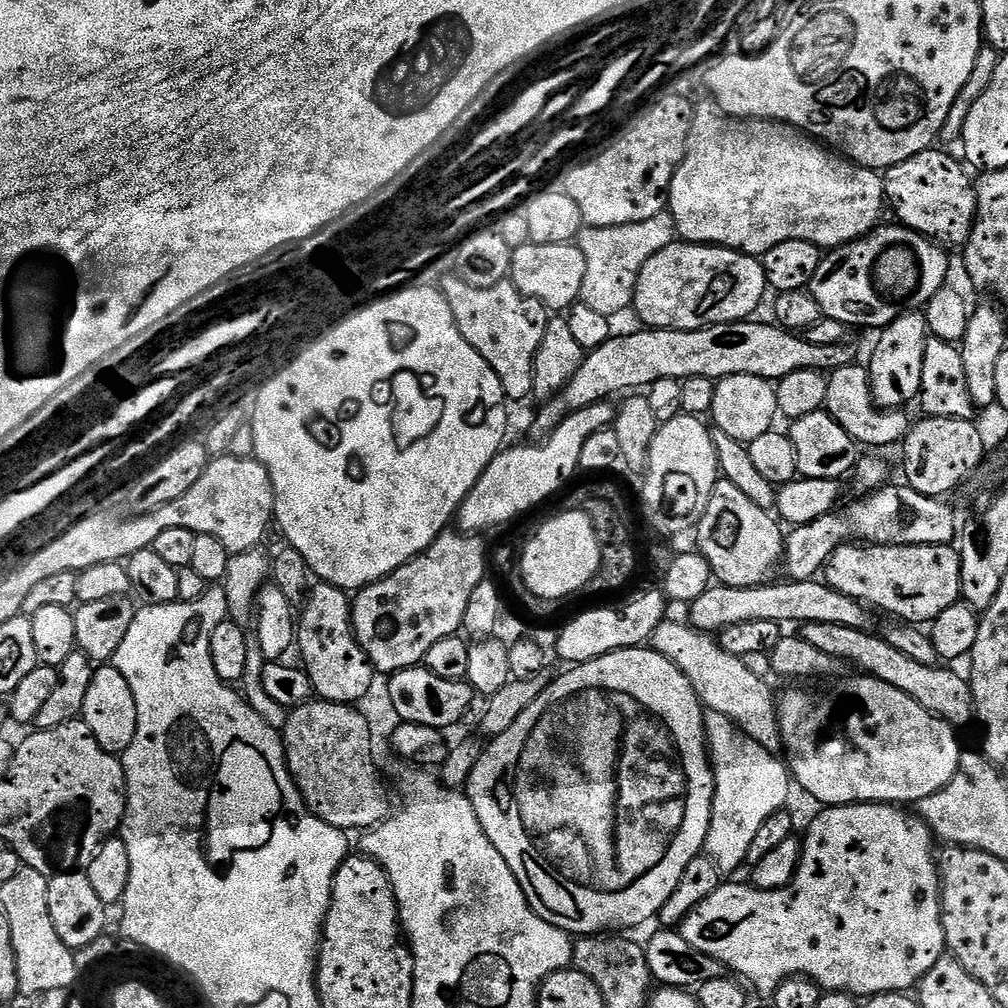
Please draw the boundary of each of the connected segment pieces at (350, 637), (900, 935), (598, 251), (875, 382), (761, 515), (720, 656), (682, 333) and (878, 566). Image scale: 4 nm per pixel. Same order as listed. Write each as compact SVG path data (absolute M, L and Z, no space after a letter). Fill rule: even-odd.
M323 582L317 583L311 589L311 596L298 616L296 644L298 652L300 648L301 658L304 659L302 667L310 678L312 691L321 701L356 706L370 689L374 669L367 654L362 650L362 646L356 641L356 632L352 628L352 600L345 589Z
M837 804L821 807L819 811L820 813L809 822L804 836L802 835L800 861L796 866L795 874L792 875L791 884L769 892L759 892L757 888L745 886L733 894L732 904L705 902L694 906L694 910L690 910L684 923L679 925L680 935L686 938L686 942L690 942L690 946L694 946L694 950L702 950L702 954L710 954L710 958L722 962L725 969L732 971L733 968L737 972L735 973L737 977L745 976L740 978L747 981L749 985L752 983L758 991L765 994L775 992L777 986L789 978L807 978L813 980L825 993L846 992L857 998L904 994L915 989L921 978L940 961L941 956L946 952L944 927L940 917L940 873L934 852L932 856L932 844L934 845L932 831L924 825L919 815L895 804Z
M665 210L646 218L646 222L634 222L626 226L606 226L605 228L581 228L575 238L575 245L586 258L586 278L582 278L579 303L591 306L593 310L616 318L619 312L632 308L632 299L638 286L638 274L642 266L676 239L676 223L671 212Z
M919 311L905 312L894 322L890 322L879 333L880 341L876 344L876 349L872 352L872 361L867 361L866 367L870 386L872 387L872 398L876 402L877 408L885 410L903 409L903 404L908 404L917 399L922 386L922 362L924 361L924 343L930 339L928 331L928 321L924 319Z
M729 480L716 481L706 514L694 529L698 551L710 562L713 577L726 587L758 587L773 579L784 559L785 533L769 509L754 506Z
M665 618L658 630L654 630L650 646L662 658L670 658L686 678L694 686L700 696L700 703L709 712L726 714L742 731L750 734L758 746L766 746L766 750L774 753L781 751L780 727L776 717L777 697L760 681L760 676L754 669L748 668L747 659L726 654L722 650L719 639L715 635L700 632L688 622L679 624L673 618Z
M751 319L739 320L737 324L715 324L709 328L699 328L693 332L686 330L670 330L669 328L645 327L644 332L632 332L629 336L613 335L612 339L598 346L596 351L585 355L582 366L578 368L578 374L565 386L559 396L552 397L543 405L544 408L536 416L536 424L544 434L557 428L568 413L577 412L591 404L597 404L599 400L616 398L619 392L627 393L629 390L644 390L648 385L658 382L662 378L674 378L684 381L691 376L701 376L714 381L721 381L726 376L757 376L763 380L779 382L795 372L810 370L831 374L835 368L841 368L853 363L857 359L856 352L848 345L848 342L831 344L830 346L818 346L810 342L803 335L795 331L777 326L775 323L752 324Z
M846 544L830 557L822 576L830 587L848 595L850 599L876 610L881 608L882 611L896 616L892 618L899 618L916 626L924 626L936 621L942 614L942 610L954 606L961 599L960 553L955 547L947 544L927 544L926 546Z

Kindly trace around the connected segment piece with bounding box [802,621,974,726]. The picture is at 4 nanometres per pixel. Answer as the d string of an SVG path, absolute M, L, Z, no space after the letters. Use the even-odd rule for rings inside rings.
M814 621L805 623L803 643L813 652L821 652L837 662L849 660L857 664L861 673L878 678L914 698L928 712L941 716L947 724L961 726L972 724L974 709L972 707L972 685L963 675L951 672L948 666L922 666L922 662L914 662L914 658L906 658L902 650L894 650L883 635L864 633L862 630L851 629L850 626L831 625L827 622Z

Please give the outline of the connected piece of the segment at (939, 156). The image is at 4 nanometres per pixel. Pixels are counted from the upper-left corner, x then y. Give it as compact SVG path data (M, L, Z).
M933 146L924 152L914 154L914 158L906 158L906 162L898 162L893 168L887 169L883 173L884 195L887 207L890 212L892 208L893 214L897 216L893 217L903 227L921 232L923 236L935 240L945 249L960 250L968 243L972 233L972 223L976 221L976 186L973 177L968 177L969 169L959 159L956 161L954 157L947 156L938 149L939 147Z

